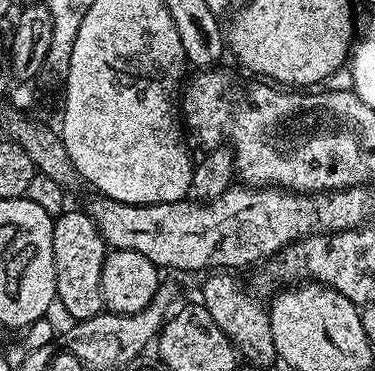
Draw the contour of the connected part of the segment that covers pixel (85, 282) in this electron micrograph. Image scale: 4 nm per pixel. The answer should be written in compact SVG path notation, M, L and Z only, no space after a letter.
M66 210L58 219L54 220L52 230L52 251L55 254L55 276L57 303L68 315L71 321L90 319L94 315L103 311L102 291L100 290L100 274L104 266L104 258L108 251L105 238L100 234L100 230L94 225L94 219L85 211L71 212Z

